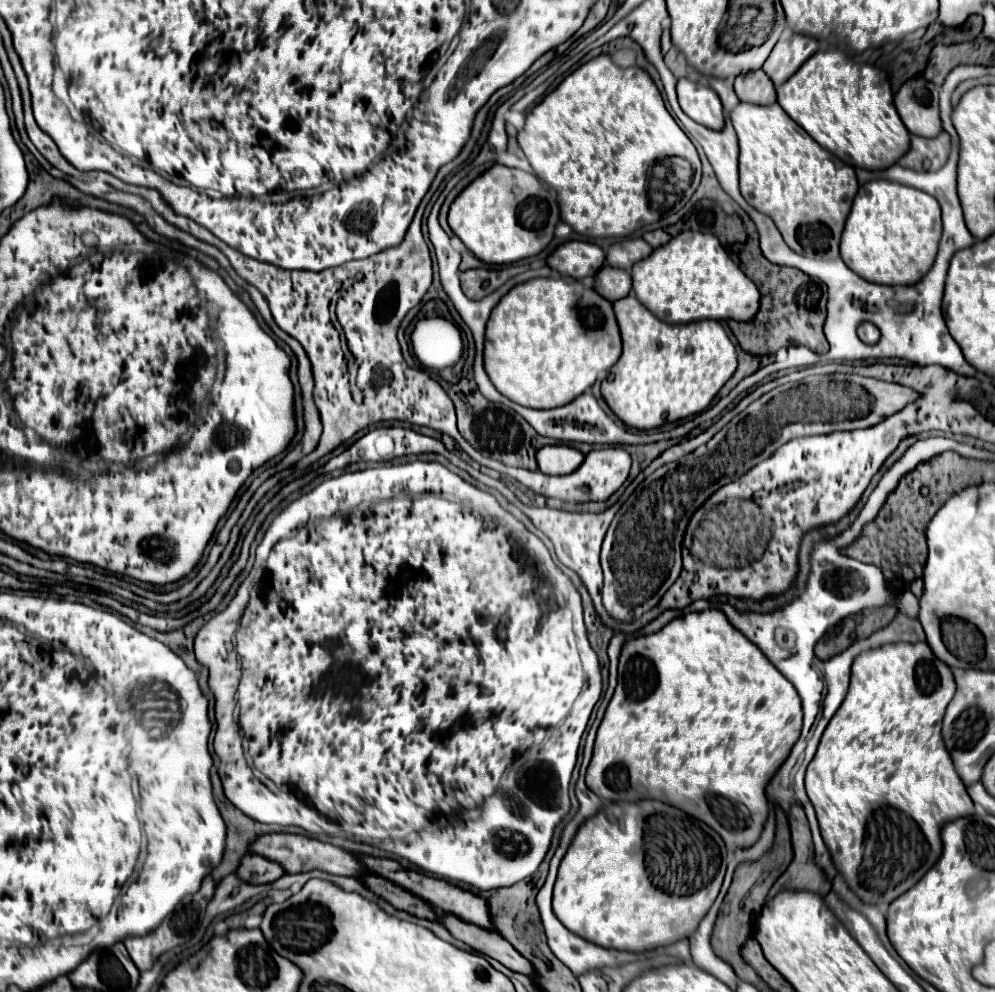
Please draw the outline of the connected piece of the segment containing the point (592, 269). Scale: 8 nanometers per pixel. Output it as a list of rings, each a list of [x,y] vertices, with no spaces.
[[[571,240],[561,244],[549,258],[547,266],[557,270],[561,276],[581,280],[585,276],[595,276],[605,262],[605,254],[599,246],[591,242]]]

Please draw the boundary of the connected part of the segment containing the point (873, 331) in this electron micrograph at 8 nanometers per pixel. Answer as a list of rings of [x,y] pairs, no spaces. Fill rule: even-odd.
[[[861,322],[857,328],[857,334],[859,334],[861,342],[865,342],[865,344],[875,344],[881,336],[879,328],[875,324],[869,324],[869,322]]]

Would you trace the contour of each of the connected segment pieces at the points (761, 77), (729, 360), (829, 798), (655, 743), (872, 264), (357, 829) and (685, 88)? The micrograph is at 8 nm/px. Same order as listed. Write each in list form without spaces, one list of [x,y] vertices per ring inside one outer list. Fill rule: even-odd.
[[[763,70],[737,76],[735,92],[741,102],[751,102],[751,104],[759,104],[759,106],[769,106],[769,104],[777,102],[775,86]]]
[[[633,294],[613,302],[613,310],[621,328],[623,354],[609,370],[613,380],[601,382],[601,394],[613,414],[631,428],[651,430],[707,410],[737,368],[735,346],[723,326],[717,320],[665,324]]]
[[[899,642],[899,644],[887,644],[877,650],[863,652],[861,656],[855,658],[855,662],[851,666],[851,686],[849,686],[847,698],[843,700],[841,708],[837,710],[837,716],[833,716],[827,730],[823,732],[817,754],[807,768],[805,788],[807,788],[807,796],[813,804],[813,808],[817,812],[817,820],[819,820],[819,828],[821,828],[825,846],[829,848],[831,860],[833,860],[835,868],[841,872],[843,880],[849,884],[849,888],[855,892],[855,896],[861,898],[865,904],[873,904],[877,908],[887,908],[895,898],[899,898],[909,888],[913,888],[935,866],[935,862],[941,856],[941,850],[943,850],[943,844],[939,838],[941,828],[951,820],[973,814],[971,798],[969,798],[961,778],[957,776],[951,756],[945,750],[945,744],[941,738],[941,720],[943,720],[945,708],[951,702],[953,694],[955,694],[955,680],[953,680],[951,670],[947,668],[947,664],[941,664],[941,660],[931,652],[931,648],[925,642],[917,642],[917,644]]]
[[[719,610],[689,612],[681,618],[671,620],[659,632],[637,638],[637,640],[629,640],[625,644],[619,658],[619,682],[607,706],[603,722],[597,730],[593,758],[587,768],[587,786],[591,792],[595,792],[597,796],[609,802],[637,802],[637,800],[651,798],[651,800],[661,800],[665,804],[673,804],[675,808],[681,808],[685,814],[691,814],[693,818],[709,824],[709,828],[713,828],[725,840],[725,846],[729,850],[749,848],[759,840],[761,828],[769,816],[765,786],[777,774],[777,768],[781,768],[781,764],[789,758],[791,748],[799,740],[801,726],[803,726],[803,712],[801,712],[801,700],[797,690],[765,656],[761,656],[761,650],[755,644],[751,644],[739,630],[735,630],[723,612]]]
[[[873,180],[859,188],[841,236],[841,258],[861,278],[885,284],[917,284],[933,266],[941,240],[939,202],[911,186]]]
[[[415,460],[407,464],[386,463],[353,474],[341,474],[339,478],[329,478],[321,482],[315,490],[291,502],[269,526],[265,538],[256,549],[253,570],[240,584],[231,604],[221,614],[211,618],[197,632],[195,638],[197,662],[201,666],[207,666],[207,684],[211,684],[211,690],[215,692],[217,734],[213,748],[219,756],[217,774],[221,778],[225,796],[253,820],[279,826],[301,826],[309,836],[351,853],[352,840],[374,847],[389,842],[385,848],[387,852],[401,856],[411,864],[431,874],[437,874],[439,878],[459,880],[475,886],[477,890],[511,886],[531,876],[549,850],[555,826],[567,816],[571,808],[571,772],[577,762],[587,720],[590,719],[593,706],[597,704],[602,693],[602,678],[599,674],[597,656],[587,644],[589,640],[585,634],[579,592],[573,588],[571,580],[555,566],[549,552],[543,550],[545,546],[541,542],[539,558],[535,556],[535,546],[529,544],[529,538],[531,532],[525,526],[521,526],[521,522],[515,516],[503,510],[491,494],[467,484],[439,462]],[[347,642],[357,642],[355,650]],[[237,690],[243,692],[245,698],[253,698],[251,706],[245,704],[241,708],[259,708],[259,724],[255,722],[253,732],[247,734],[247,740],[249,756],[253,756],[253,766],[265,778],[269,778],[264,781],[259,780],[247,764],[243,750],[243,732],[239,728],[239,720],[235,724],[233,718]],[[532,766],[548,778],[543,778],[545,784],[539,784],[537,790],[533,788],[530,792],[529,788],[520,788],[519,780],[525,782],[525,778],[531,778],[529,774],[533,772]]]
[[[679,78],[677,96],[679,96],[679,104],[683,112],[691,120],[703,126],[709,126],[711,130],[721,130],[725,126],[725,114],[723,114],[721,100],[711,88],[705,88],[687,78]]]

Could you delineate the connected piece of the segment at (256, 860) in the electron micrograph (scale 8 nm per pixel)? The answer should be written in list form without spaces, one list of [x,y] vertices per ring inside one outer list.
[[[257,854],[241,858],[239,870],[237,870],[237,876],[243,882],[253,882],[253,884],[267,884],[267,882],[277,880],[283,874],[285,872],[283,872],[283,868],[279,864],[275,864],[275,862],[267,860],[267,858],[261,858]]]

